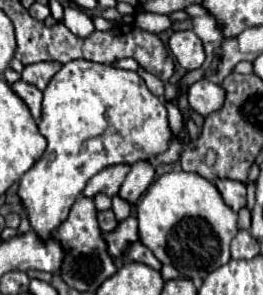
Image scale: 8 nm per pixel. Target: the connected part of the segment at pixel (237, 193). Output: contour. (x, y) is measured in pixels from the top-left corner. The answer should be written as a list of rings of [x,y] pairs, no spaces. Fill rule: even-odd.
[[[217,178],[215,186],[221,192],[225,204],[231,206],[235,212],[239,212],[245,206],[245,186],[243,186],[243,182],[229,180],[229,178]]]

